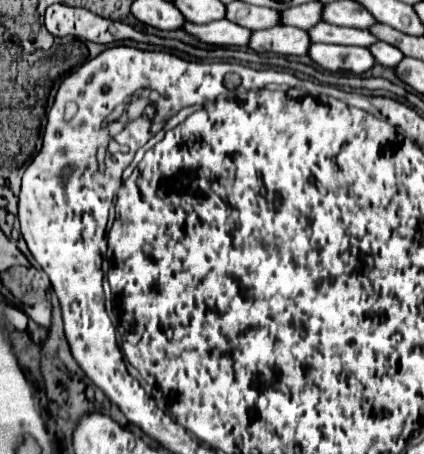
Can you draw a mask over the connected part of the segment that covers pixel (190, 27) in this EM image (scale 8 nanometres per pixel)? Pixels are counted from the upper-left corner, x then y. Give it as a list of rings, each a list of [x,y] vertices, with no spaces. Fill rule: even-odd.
[[[228,18],[216,20],[212,24],[204,24],[204,26],[186,22],[184,30],[194,34],[198,40],[214,46],[246,46],[252,36],[252,30],[240,24],[232,24],[232,20]]]

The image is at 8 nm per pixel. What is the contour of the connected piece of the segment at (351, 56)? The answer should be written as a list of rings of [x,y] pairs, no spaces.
[[[312,44],[308,50],[310,58],[330,72],[368,72],[376,60],[368,48],[358,46],[336,46],[336,44]]]

